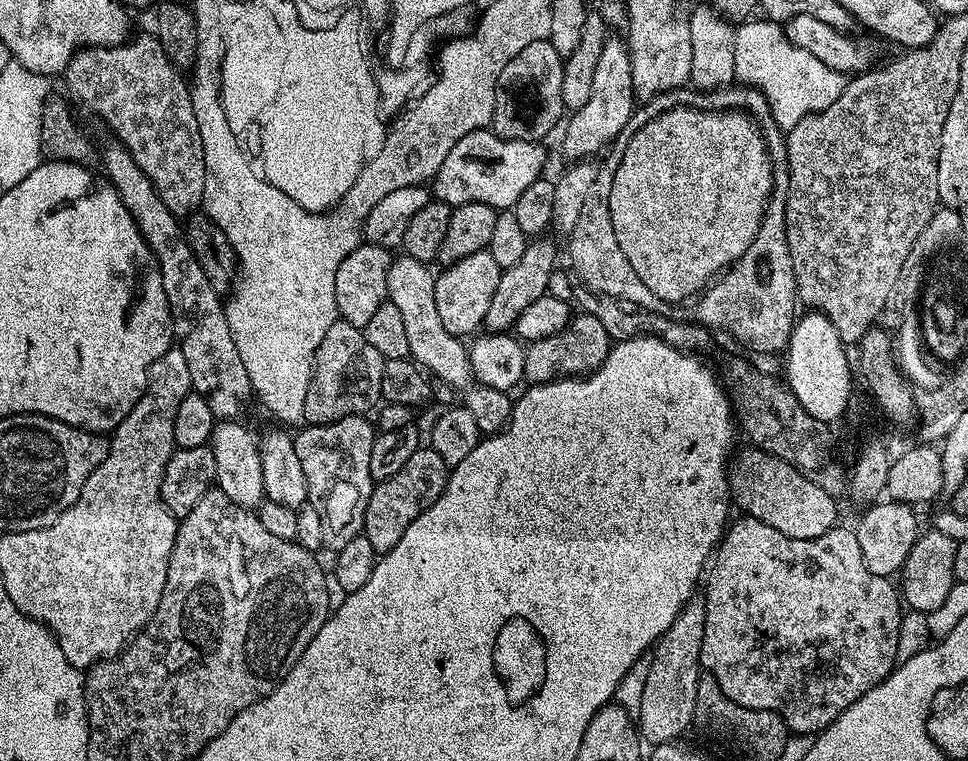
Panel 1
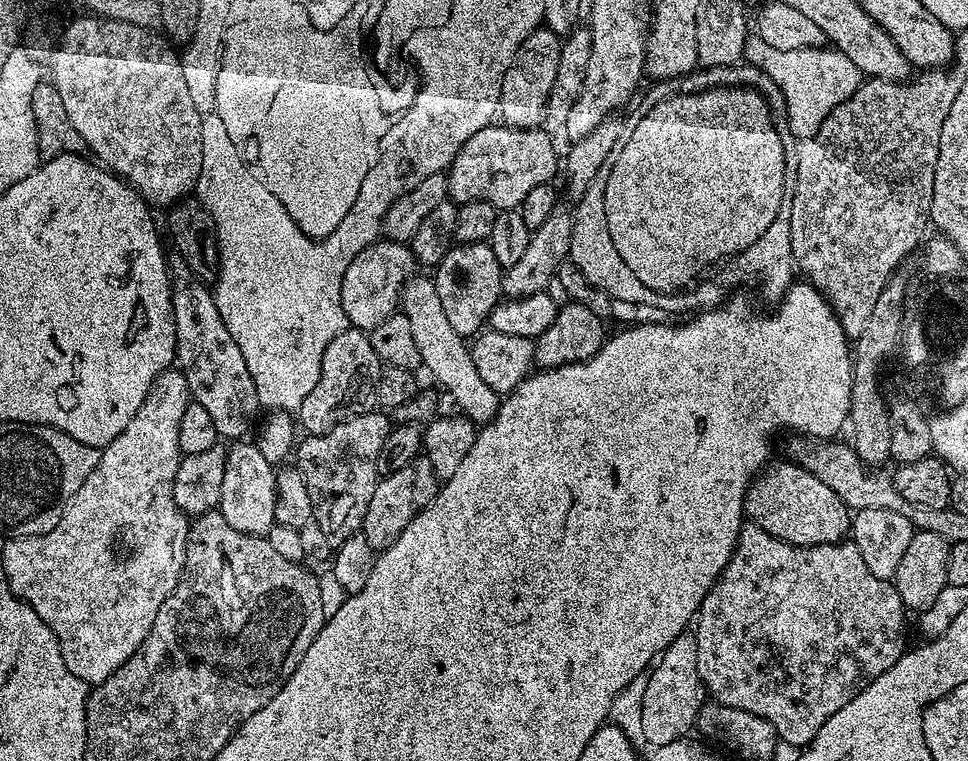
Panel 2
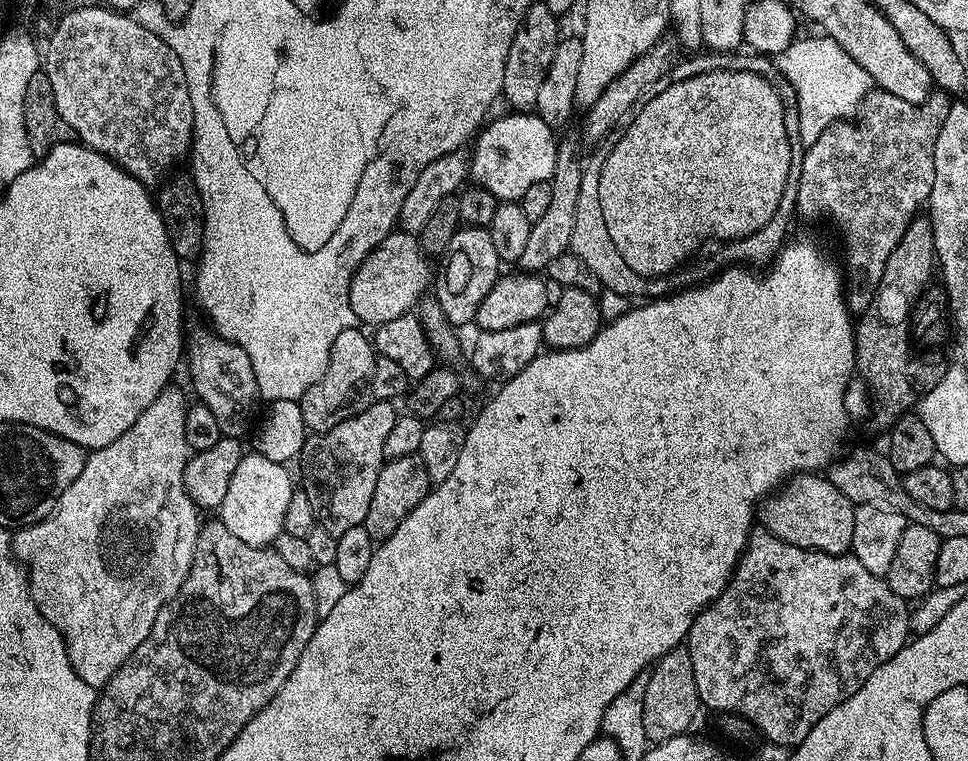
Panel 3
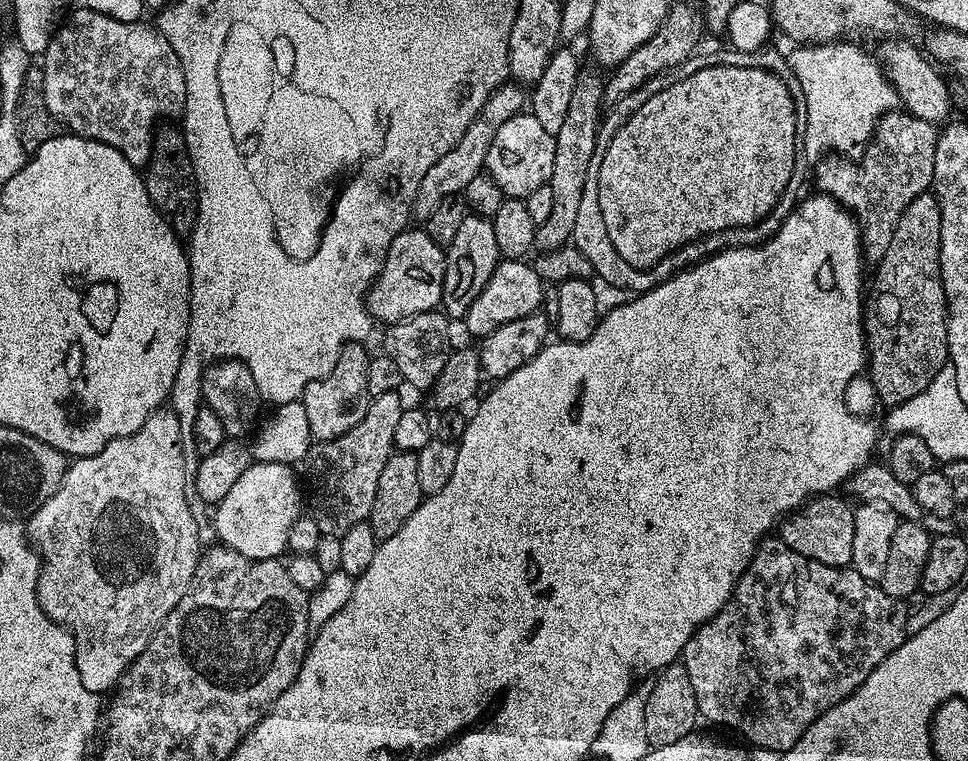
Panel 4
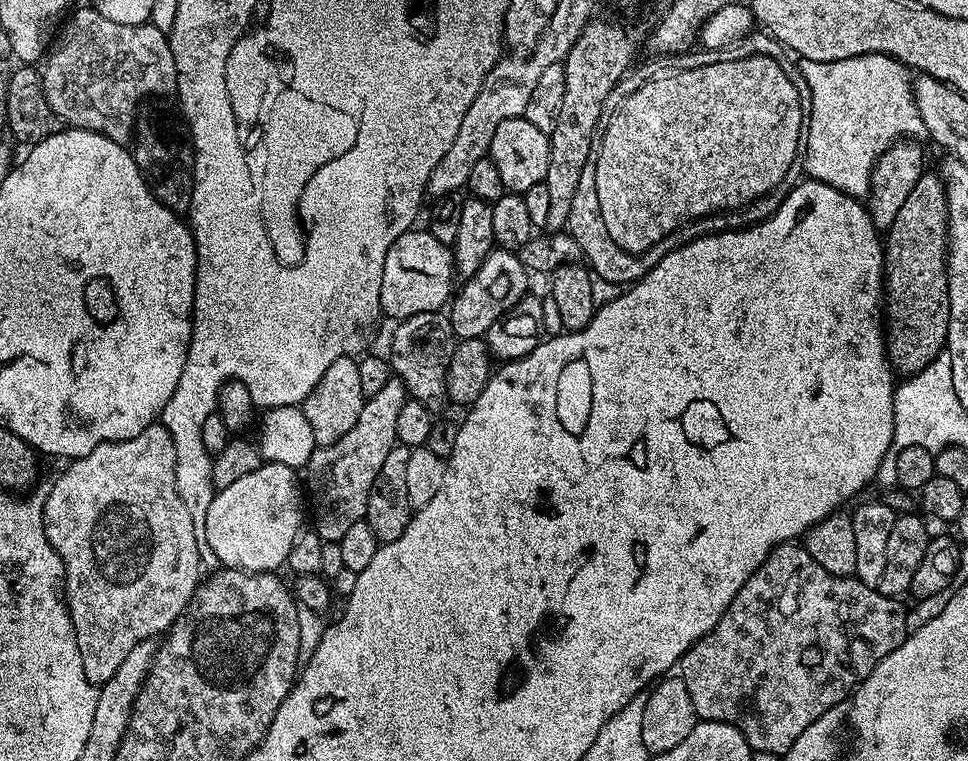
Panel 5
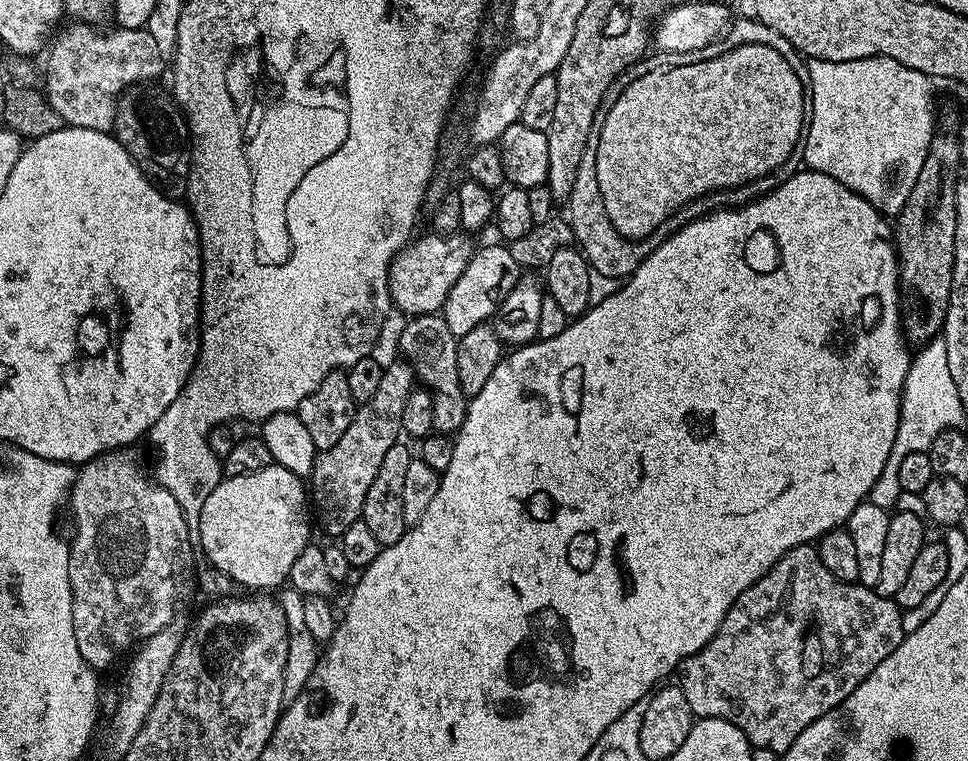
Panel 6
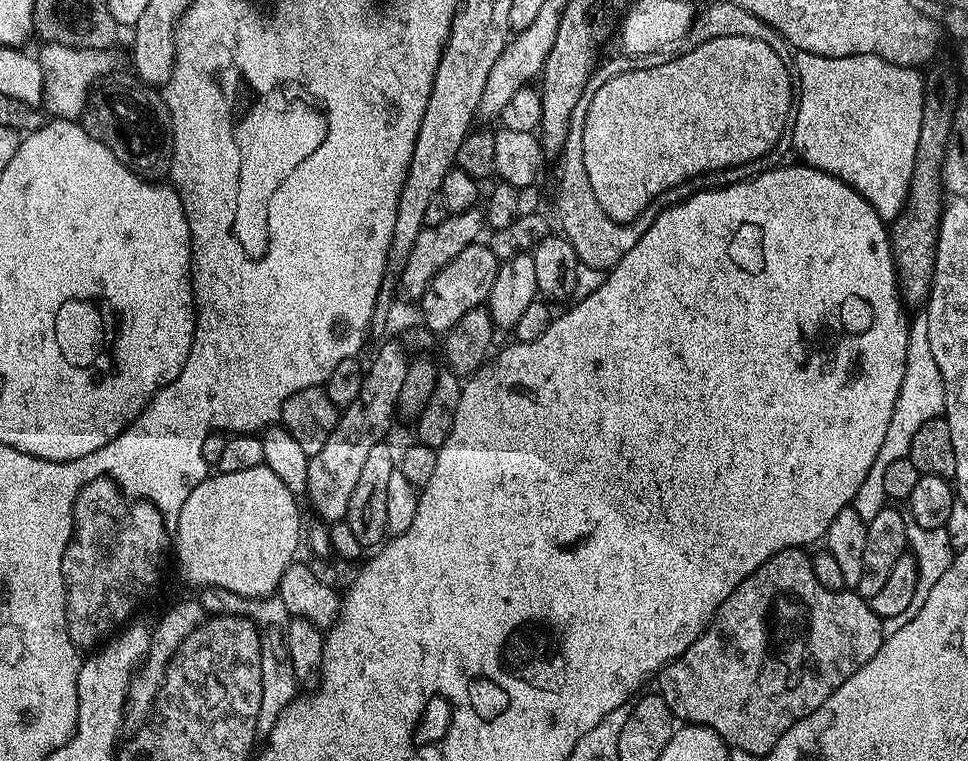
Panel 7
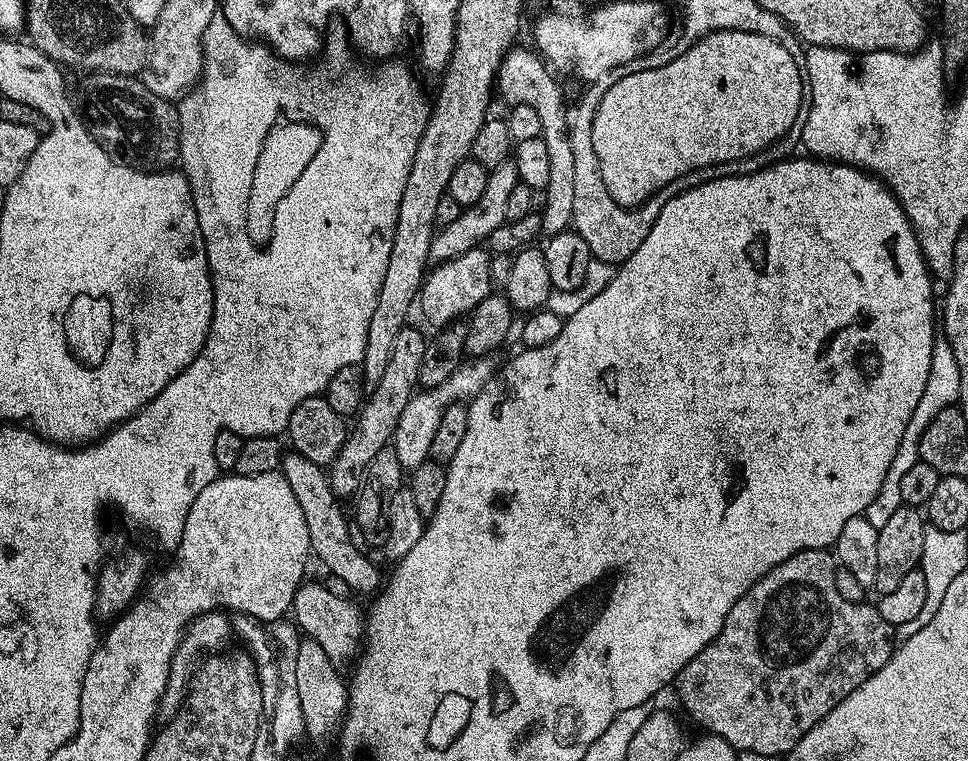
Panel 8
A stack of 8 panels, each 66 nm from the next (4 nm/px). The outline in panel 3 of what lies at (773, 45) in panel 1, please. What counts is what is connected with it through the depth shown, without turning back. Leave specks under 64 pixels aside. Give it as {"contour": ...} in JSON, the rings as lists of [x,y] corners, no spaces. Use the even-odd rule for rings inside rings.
{"contour":[[[826,34],[815,35],[805,40],[793,39],[792,44],[774,58],[777,70],[796,91],[794,115],[798,118],[800,142],[805,146],[818,142],[820,135],[832,124],[855,117],[863,105],[864,97],[873,87],[866,70],[862,70],[862,66],[858,66],[858,62],[854,62],[854,58],[850,58],[850,54],[846,54],[838,42]]]}

